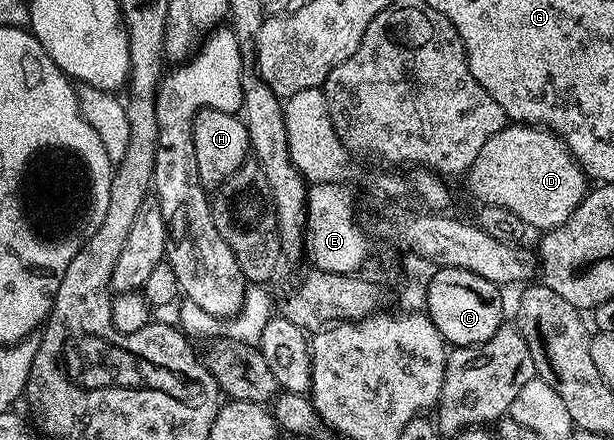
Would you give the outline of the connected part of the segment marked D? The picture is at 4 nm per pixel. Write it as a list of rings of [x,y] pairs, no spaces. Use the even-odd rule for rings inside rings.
[[[506,125],[502,131],[495,133],[487,141],[487,145],[483,145],[483,149],[479,149],[479,157],[475,157],[473,164],[469,166],[467,172],[467,180],[469,179],[469,191],[478,199],[481,205],[499,205],[499,209],[511,209],[511,213],[515,213],[515,217],[519,217],[525,222],[526,228],[533,229],[538,227],[541,233],[556,231],[558,227],[562,227],[567,221],[567,217],[571,217],[571,213],[575,213],[577,206],[585,200],[587,194],[587,176],[577,163],[577,158],[569,152],[569,146],[563,142],[560,137],[553,134],[552,131],[540,125]]]

